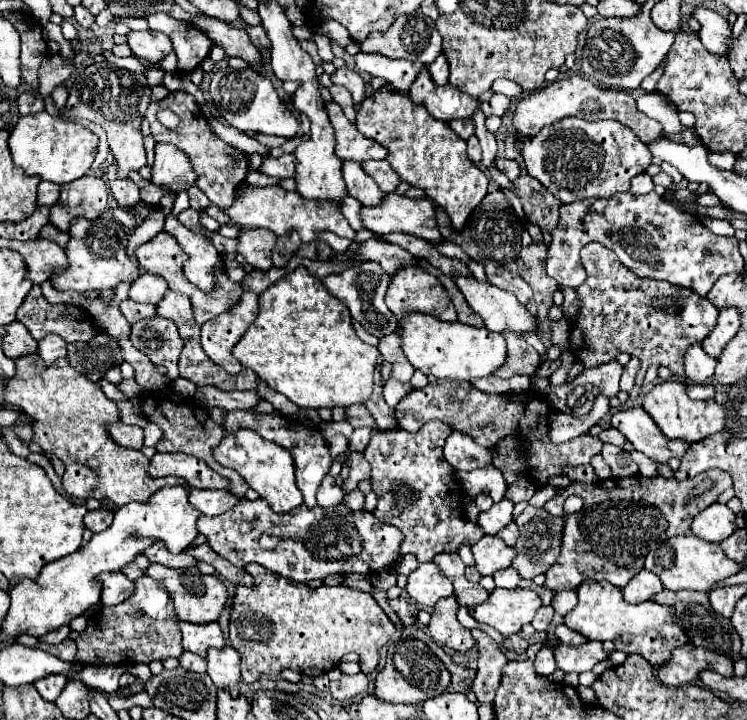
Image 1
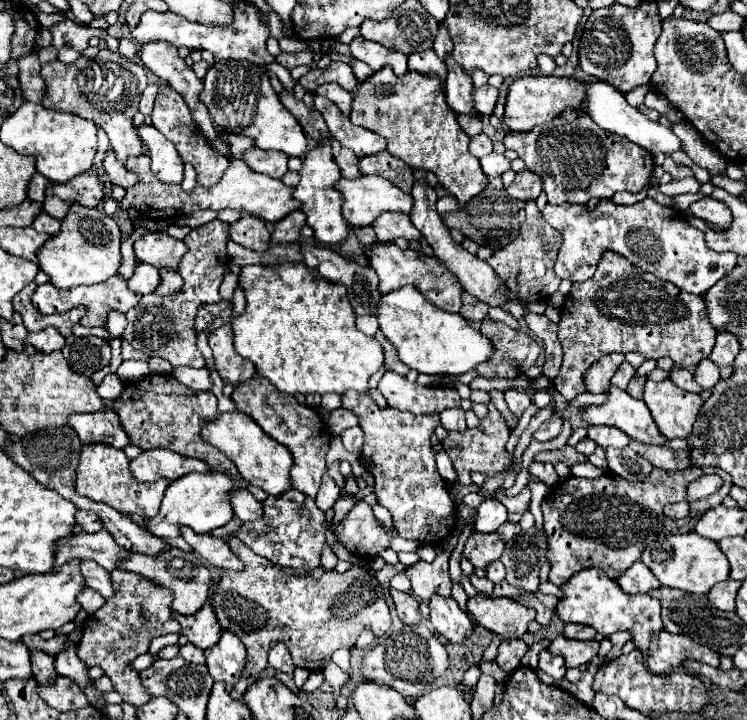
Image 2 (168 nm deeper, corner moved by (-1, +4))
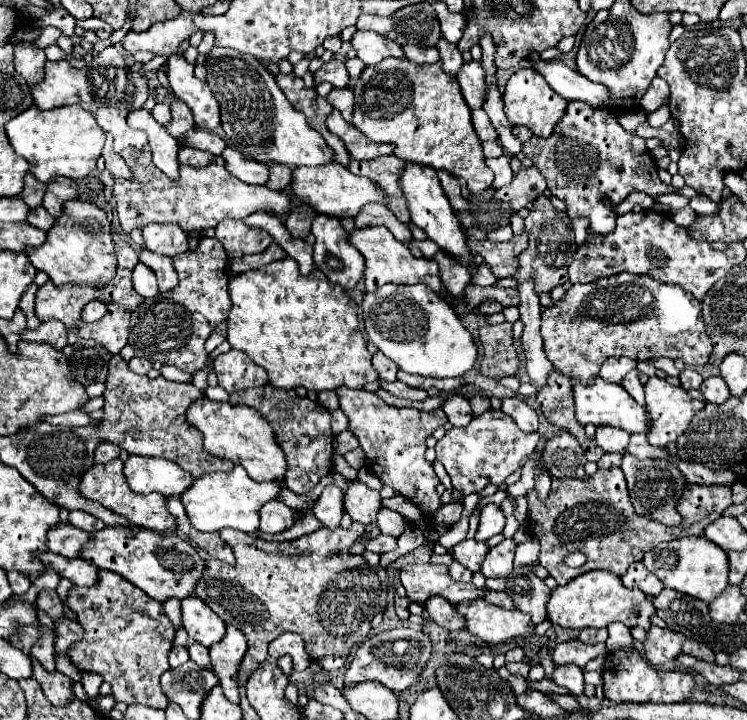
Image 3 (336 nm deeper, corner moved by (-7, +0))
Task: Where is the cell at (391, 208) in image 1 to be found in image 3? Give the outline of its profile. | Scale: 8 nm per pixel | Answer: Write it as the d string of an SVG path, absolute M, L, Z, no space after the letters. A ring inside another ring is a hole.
M329 164L329 168L293 168L291 176L293 176L291 194L299 198L299 202L311 206L317 214L345 218L355 216L369 202L381 202L381 204L389 202L385 200L383 192L377 192L377 186L373 186L373 182L365 180L363 176L359 178L351 174L341 164Z

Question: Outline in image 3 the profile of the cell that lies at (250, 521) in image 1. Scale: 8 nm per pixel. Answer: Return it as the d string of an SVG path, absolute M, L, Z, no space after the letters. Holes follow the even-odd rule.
M349 480L347 490L343 490L345 510L351 520L371 524L381 510L381 496L377 490L367 488L361 480Z

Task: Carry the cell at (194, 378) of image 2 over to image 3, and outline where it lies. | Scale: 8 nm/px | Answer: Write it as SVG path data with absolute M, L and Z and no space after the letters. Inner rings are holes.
M163 366L163 368L161 368L161 376L167 378L167 380L173 380L173 382L189 382L189 380L191 380L191 374L181 372L181 370L175 368L175 366Z

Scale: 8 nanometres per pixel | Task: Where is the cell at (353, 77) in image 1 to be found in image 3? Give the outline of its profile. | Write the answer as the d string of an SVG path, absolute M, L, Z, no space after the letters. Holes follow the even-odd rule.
M333 58L331 62L325 62L313 76L315 76L315 84L331 82L335 88L345 88L349 82L349 74L345 70L345 64L337 58Z

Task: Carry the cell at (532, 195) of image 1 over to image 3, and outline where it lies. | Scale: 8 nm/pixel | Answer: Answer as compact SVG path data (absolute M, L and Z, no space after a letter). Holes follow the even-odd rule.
M523 168L519 170L519 174L513 178L513 182L509 186L499 188L493 198L507 202L511 206L511 210L519 212L521 208L527 208L531 202L535 202L543 192L545 192L547 184L545 178L541 176L541 172L537 172L537 168Z

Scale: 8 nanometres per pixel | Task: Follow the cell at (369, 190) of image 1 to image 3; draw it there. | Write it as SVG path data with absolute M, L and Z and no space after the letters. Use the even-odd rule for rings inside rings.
M279 72L277 76L277 84L279 88L283 90L283 94L287 96L287 100L307 116L307 124L317 130L325 142L337 150L337 162L347 166L349 164L349 154L345 152L345 146L341 144L341 138L337 138L335 134L331 134L325 126L325 120L329 118L329 114L333 112L333 106L315 92L315 88L305 88L303 84L303 78L299 78L295 72L289 72L289 74L283 74Z

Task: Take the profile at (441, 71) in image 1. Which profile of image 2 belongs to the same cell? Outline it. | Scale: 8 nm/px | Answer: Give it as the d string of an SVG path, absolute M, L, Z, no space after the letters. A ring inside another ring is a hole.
M441 24L441 26L439 26L439 36L435 38L433 50L435 50L435 54L437 54L441 60L445 60L445 56L451 54L451 48L453 48L453 42L451 42L451 38L447 36L447 30L445 30L443 24Z

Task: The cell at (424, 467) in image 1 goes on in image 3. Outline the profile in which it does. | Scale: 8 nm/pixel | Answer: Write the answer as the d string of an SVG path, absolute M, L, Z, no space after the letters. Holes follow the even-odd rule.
M337 388L341 410L349 418L349 432L359 440L359 446L363 448L367 456L367 466L375 472L375 476L391 486L395 494L407 496L413 500L421 512L423 518L429 520L429 516L435 512L439 502L439 494L435 486L439 484L439 478L433 470L433 466L425 460L425 438L433 434L435 428L443 426L447 422L447 416L441 408L435 408L431 412L415 410L415 408L395 408L387 406L377 394L365 392L365 390L351 390L351 388Z

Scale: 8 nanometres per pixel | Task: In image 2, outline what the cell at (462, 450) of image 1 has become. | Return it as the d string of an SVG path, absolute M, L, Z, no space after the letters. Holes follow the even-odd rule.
M451 408L445 410L441 416L441 426L447 432L465 432L467 424L465 424L465 410L463 408Z

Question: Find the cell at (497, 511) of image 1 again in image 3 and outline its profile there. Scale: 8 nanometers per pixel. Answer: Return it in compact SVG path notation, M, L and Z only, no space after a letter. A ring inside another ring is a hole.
M487 504L481 510L481 518L479 518L479 526L475 532L475 540L477 542L485 542L491 536L503 532L505 528L505 516L501 512L501 508L497 504Z

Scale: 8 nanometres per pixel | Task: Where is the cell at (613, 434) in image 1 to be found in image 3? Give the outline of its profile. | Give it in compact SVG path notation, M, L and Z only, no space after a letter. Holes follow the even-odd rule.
M601 424L601 426L597 426L595 438L597 438L599 448L603 448L605 452L623 452L625 444L629 442L629 432Z

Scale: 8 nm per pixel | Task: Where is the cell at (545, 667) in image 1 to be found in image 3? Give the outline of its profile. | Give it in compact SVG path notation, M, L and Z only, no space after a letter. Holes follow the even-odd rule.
M565 666L565 668L555 668L555 674L553 674L553 680L555 684L567 688L575 698L583 694L583 670L577 668L577 666Z

